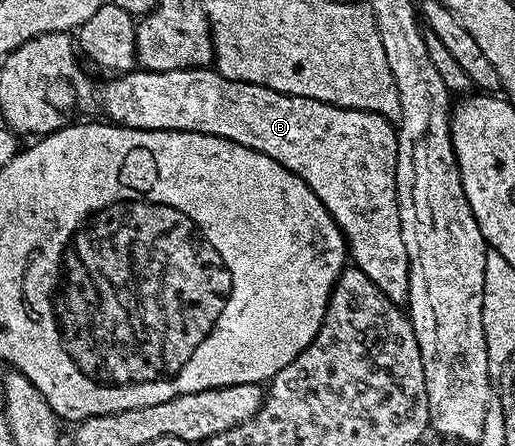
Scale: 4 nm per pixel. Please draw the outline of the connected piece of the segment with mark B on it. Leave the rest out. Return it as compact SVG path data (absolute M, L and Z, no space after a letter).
M135 68L131 70L129 74L120 74L111 77L109 81L110 83L106 86L107 116L105 115L105 117L109 119L111 123L120 126L130 126L133 130L187 130L188 132L196 132L197 134L220 136L224 140L232 140L244 148L252 148L256 152L260 152L264 156L276 160L276 164L288 168L288 172L300 176L300 180L304 180L304 184L308 184L308 188L312 188L312 192L316 192L320 204L324 204L324 208L328 208L332 220L342 229L342 235L346 238L348 254L352 259L353 265L361 268L364 272L364 276L368 276L368 280L372 280L372 284L376 284L376 288L380 288L380 292L384 292L384 296L388 296L388 300L402 304L409 299L410 261L408 260L408 252L404 248L404 236L400 236L400 216L398 215L398 197L396 196L398 132L395 123L391 121L391 119L380 116L379 114L373 114L367 110L340 108L339 106L333 106L332 104L321 102L320 100L312 100L304 96L276 92L272 88L261 86L260 84L225 78L224 75L218 73L217 69L214 68L169 70L168 72L152 72L151 70Z

